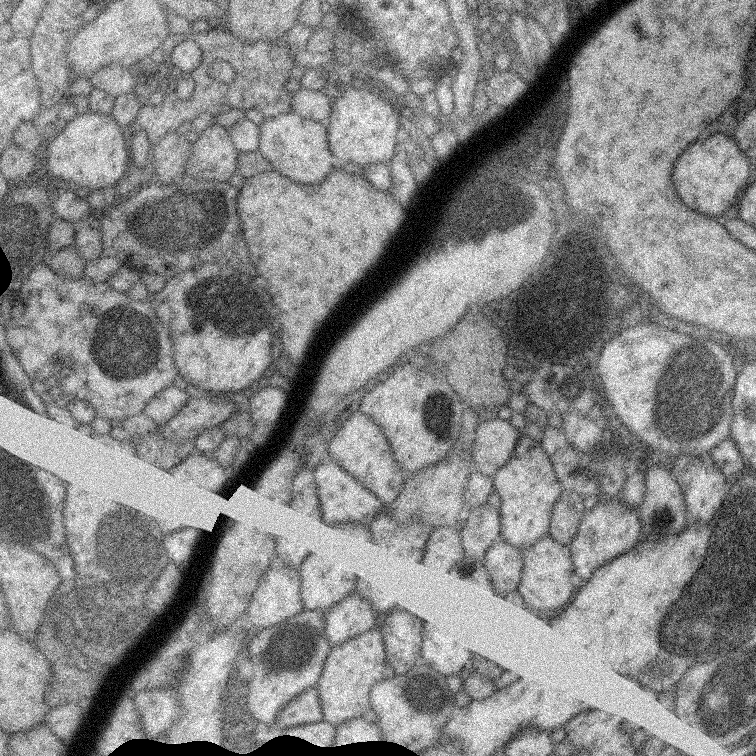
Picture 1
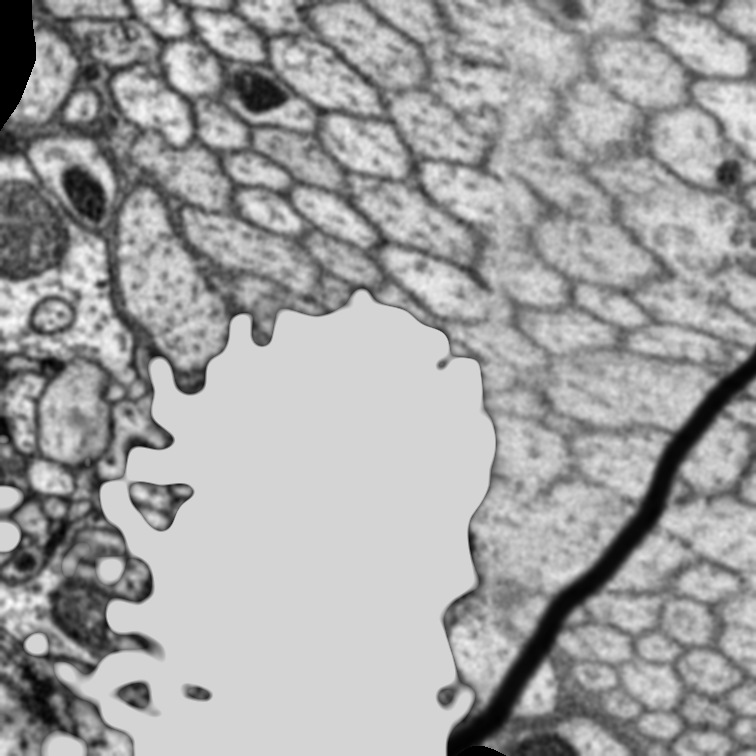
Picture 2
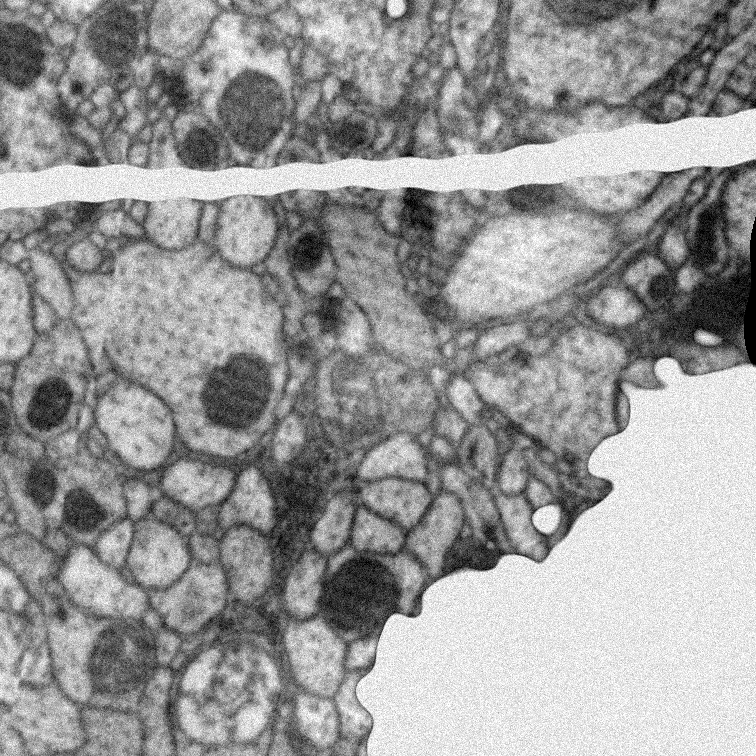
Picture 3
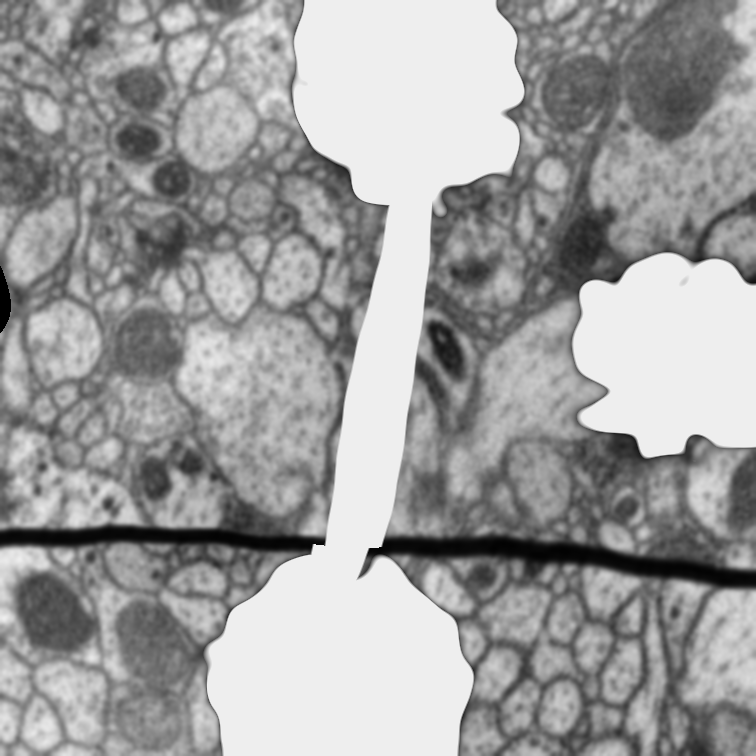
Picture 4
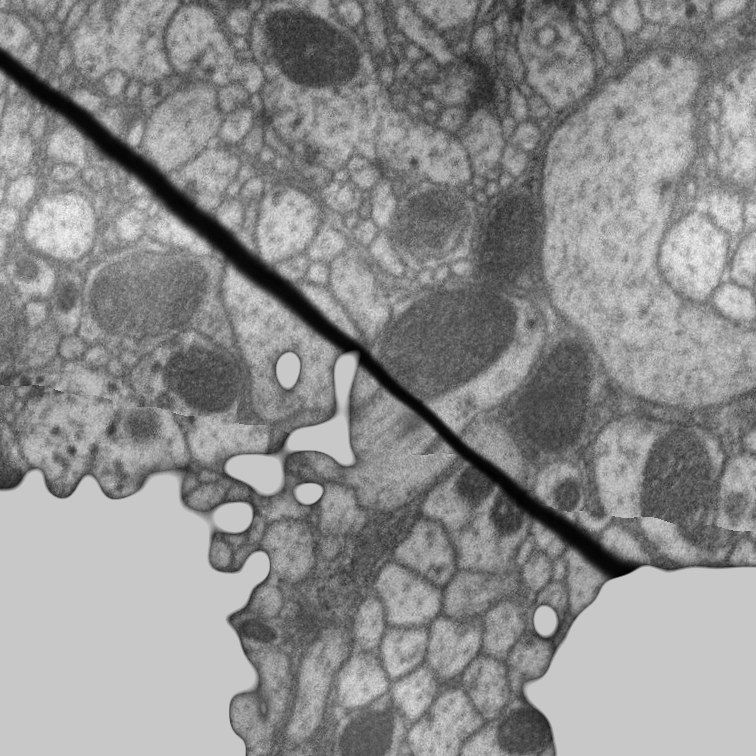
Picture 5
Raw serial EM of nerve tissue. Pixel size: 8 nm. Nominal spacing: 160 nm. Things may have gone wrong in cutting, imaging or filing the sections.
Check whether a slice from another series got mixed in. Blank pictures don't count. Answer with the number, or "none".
2

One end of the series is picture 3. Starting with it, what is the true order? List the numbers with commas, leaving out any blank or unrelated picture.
3, 4, 1, 5

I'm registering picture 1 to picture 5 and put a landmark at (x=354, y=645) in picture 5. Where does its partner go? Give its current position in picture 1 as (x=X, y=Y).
(x=269, y=573)

